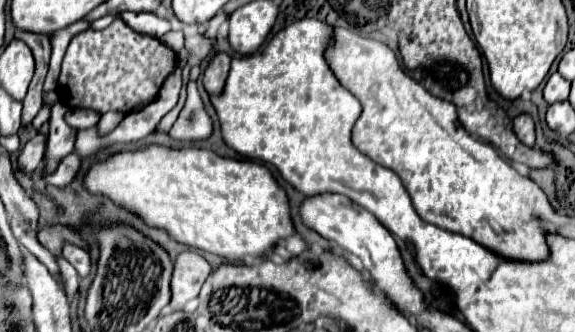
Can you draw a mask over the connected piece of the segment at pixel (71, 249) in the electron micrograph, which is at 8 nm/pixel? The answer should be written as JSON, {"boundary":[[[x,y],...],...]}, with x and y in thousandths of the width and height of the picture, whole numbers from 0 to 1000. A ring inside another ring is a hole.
{"boundary":[[[113,729],[113,735],[110,735],[110,777],[117,777],[117,789],[127,795],[127,807],[134,813],[134,825],[137,825],[141,837],[158,819],[155,765],[151,765],[144,747],[137,747],[137,741],[123,735],[123,729]]]}

